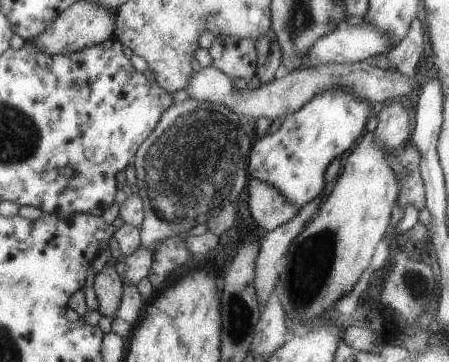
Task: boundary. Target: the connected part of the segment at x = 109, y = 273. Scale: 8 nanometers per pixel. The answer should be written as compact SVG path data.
M104 266L95 274L92 289L97 297L100 314L113 320L122 297L122 282L113 266Z

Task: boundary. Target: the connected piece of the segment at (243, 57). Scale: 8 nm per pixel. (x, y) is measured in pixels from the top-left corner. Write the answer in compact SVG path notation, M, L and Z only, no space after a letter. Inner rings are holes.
M214 35L208 53L211 57L210 66L224 72L231 79L243 78L248 82L256 74L256 50L251 39Z

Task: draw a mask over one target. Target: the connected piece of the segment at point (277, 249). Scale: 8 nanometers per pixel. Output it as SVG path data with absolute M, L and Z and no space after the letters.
M329 186L317 196L313 197L307 204L298 208L298 211L286 222L280 224L276 229L265 233L260 240L260 251L254 260L254 289L258 308L261 310L267 299L275 293L278 282L278 260L283 257L289 242L304 227L304 224L314 216L318 206L323 202Z

